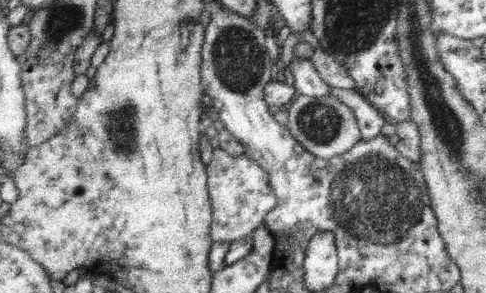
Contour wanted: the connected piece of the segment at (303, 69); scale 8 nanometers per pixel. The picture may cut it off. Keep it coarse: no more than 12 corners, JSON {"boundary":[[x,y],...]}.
{"boundary":[[295,56],[289,68],[299,94],[333,96],[311,59]]}

